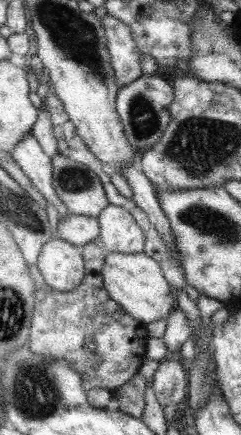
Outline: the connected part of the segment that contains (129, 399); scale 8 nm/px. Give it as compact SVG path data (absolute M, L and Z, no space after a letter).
M138 372L130 381L113 391L114 399L123 413L141 418L145 409L145 383L146 378Z

